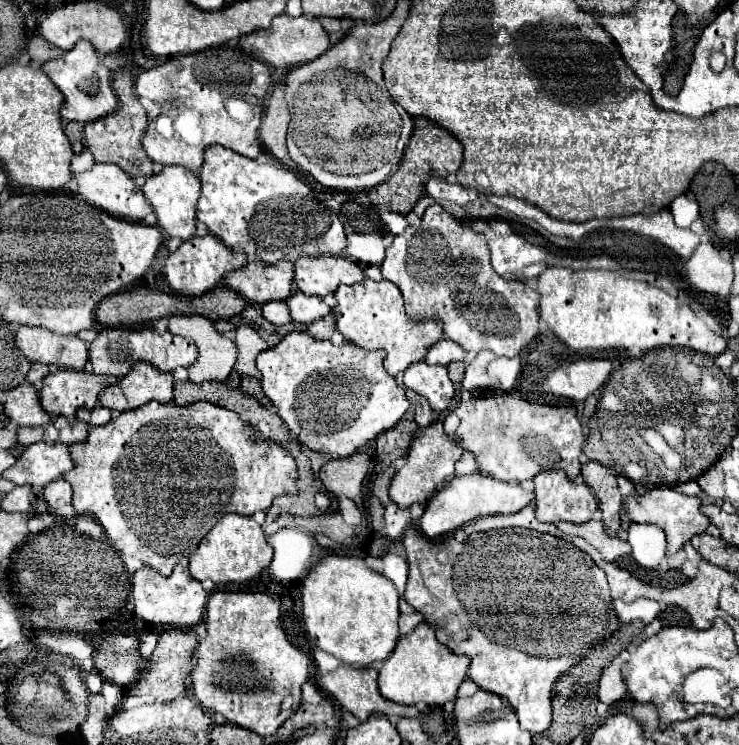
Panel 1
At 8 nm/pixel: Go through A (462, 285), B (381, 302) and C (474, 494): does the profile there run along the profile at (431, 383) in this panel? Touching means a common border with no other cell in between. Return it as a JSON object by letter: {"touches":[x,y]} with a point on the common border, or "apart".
{"A":"apart","B":{"touches":[412,364]},"C":"apart"}

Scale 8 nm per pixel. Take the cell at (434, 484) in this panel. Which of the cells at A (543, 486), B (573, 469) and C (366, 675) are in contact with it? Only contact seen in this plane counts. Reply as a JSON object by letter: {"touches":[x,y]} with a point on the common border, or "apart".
{"A":"apart","B":{"touches":[458,444]},"C":"apart"}

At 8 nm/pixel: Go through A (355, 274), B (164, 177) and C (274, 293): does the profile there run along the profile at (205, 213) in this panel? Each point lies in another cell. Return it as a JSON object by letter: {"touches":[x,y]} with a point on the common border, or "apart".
{"A":{"touches":[318,256]},"B":{"touches":[197,199]},"C":{"touches":[270,263]}}

